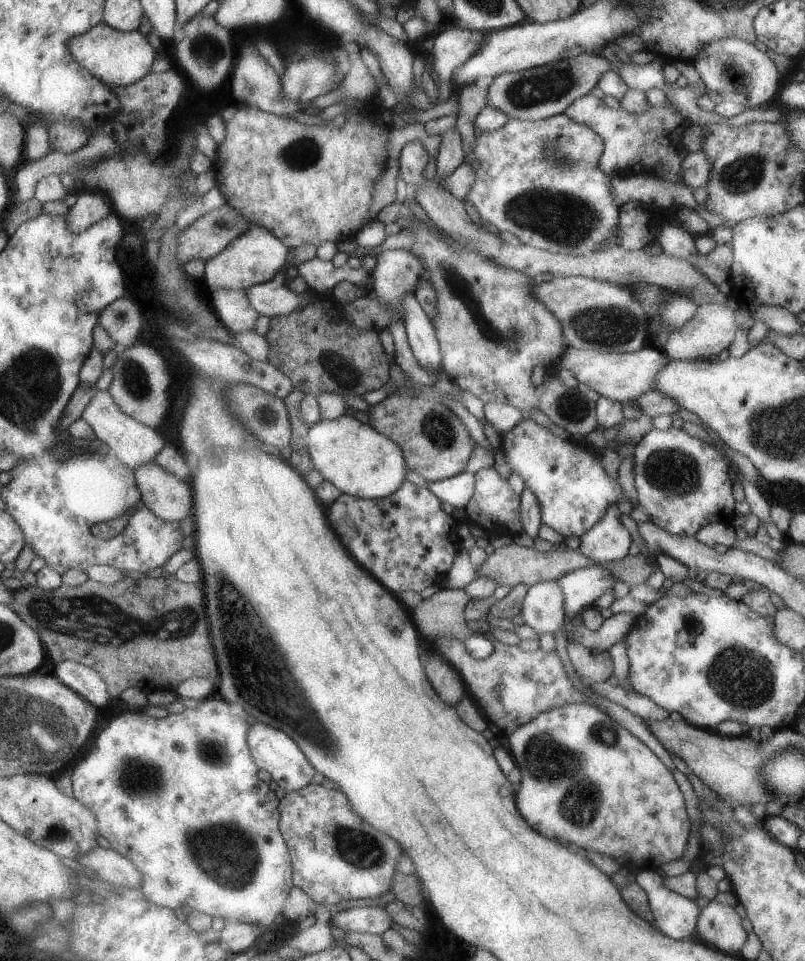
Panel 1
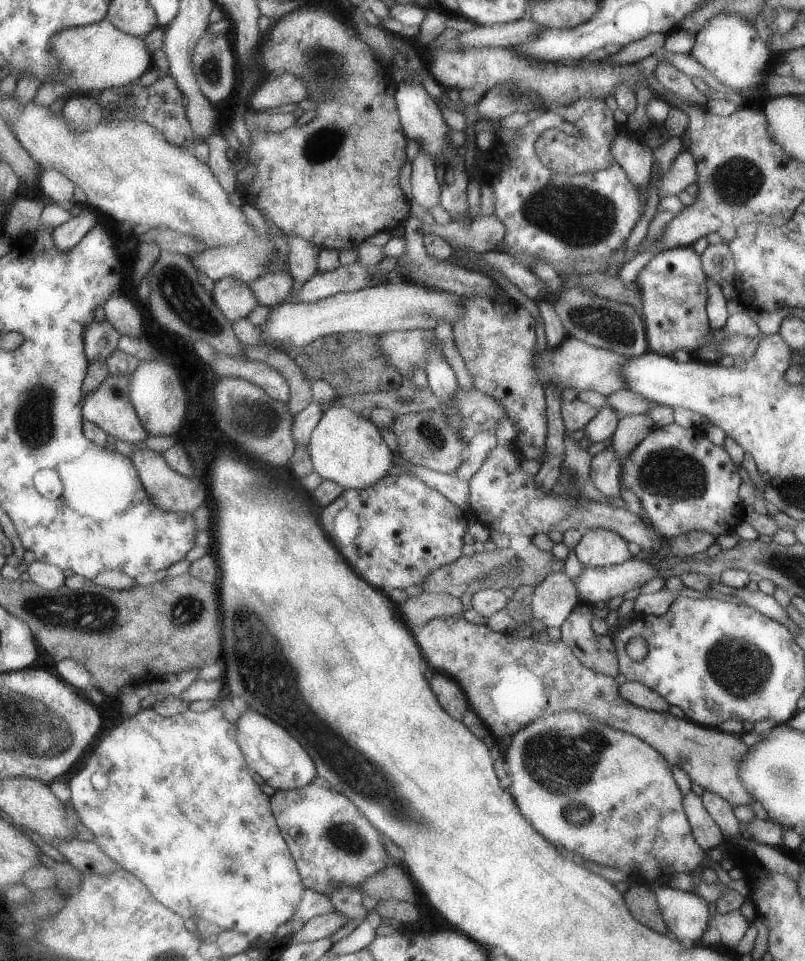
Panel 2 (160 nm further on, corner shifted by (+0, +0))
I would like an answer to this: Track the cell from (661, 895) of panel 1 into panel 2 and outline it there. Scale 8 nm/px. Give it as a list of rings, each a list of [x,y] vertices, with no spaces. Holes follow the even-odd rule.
[[[665,881],[651,882],[650,888],[653,886],[657,887],[657,903],[669,934],[684,943],[701,942],[708,929],[709,903],[694,892],[673,889]]]

